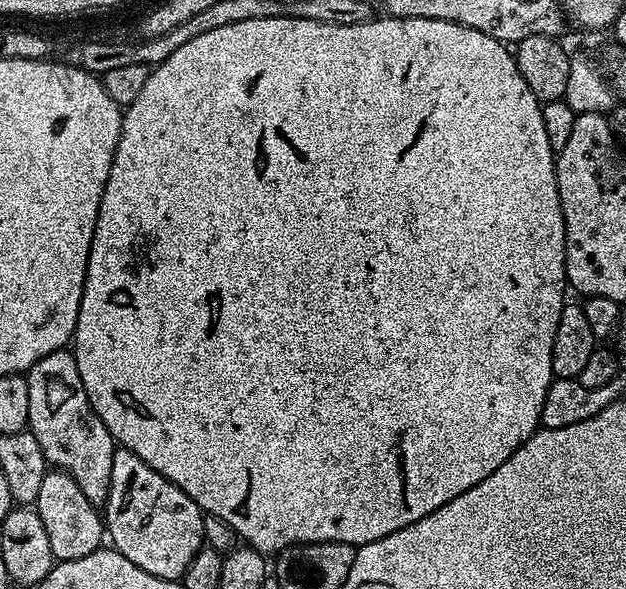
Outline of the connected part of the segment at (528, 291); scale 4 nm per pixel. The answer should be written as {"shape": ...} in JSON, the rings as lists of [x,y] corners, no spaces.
{"shape":[[[285,16],[244,20],[240,24],[212,28],[212,32],[204,32],[204,36],[196,36],[196,40],[176,48],[164,64],[150,70],[140,96],[125,107],[116,156],[112,156],[112,168],[100,200],[96,232],[92,236],[72,353],[76,368],[80,368],[80,380],[84,380],[84,392],[88,392],[96,416],[104,420],[104,428],[108,428],[121,449],[136,452],[148,468],[160,472],[160,476],[189,496],[202,509],[203,515],[224,520],[224,524],[232,527],[245,545],[267,556],[277,555],[279,550],[287,550],[300,542],[343,542],[356,548],[372,544],[372,540],[380,540],[428,516],[428,512],[436,512],[436,508],[448,504],[448,500],[456,500],[460,492],[468,492],[468,488],[492,476],[492,472],[496,472],[496,468],[500,468],[500,464],[504,464],[504,460],[508,460],[508,456],[512,456],[512,452],[516,452],[516,448],[520,448],[520,444],[539,429],[544,396],[548,396],[548,388],[555,379],[552,344],[556,340],[560,312],[568,302],[566,229],[554,171],[556,152],[548,144],[548,135],[544,132],[542,103],[521,76],[515,55],[507,43],[492,40],[492,36],[476,32],[476,28],[448,20],[381,17],[343,26]]]}

